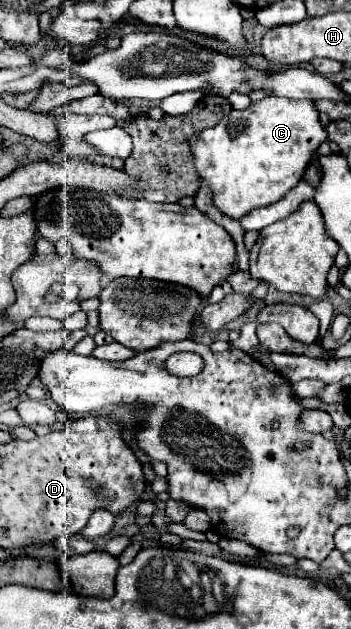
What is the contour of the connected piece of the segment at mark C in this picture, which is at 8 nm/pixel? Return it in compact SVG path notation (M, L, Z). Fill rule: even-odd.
M265 97L249 105L243 111L231 111L215 127L203 129L201 133L187 139L195 171L201 179L201 185L207 185L211 191L213 205L227 215L229 219L239 221L243 215L257 207L267 207L277 203L289 189L293 189L317 147L327 139L327 131L319 123L319 111L311 99L287 99L287 97Z

